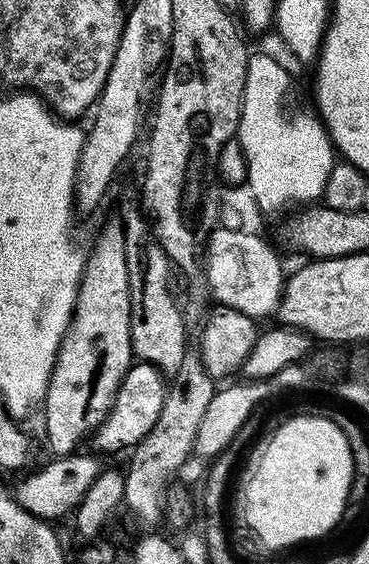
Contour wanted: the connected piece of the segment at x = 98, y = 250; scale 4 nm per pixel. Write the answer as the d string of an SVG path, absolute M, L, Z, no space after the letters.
M120 217L113 219L102 228L93 242L93 251L88 251L85 271L81 273L81 283L77 289L77 299L73 305L73 318L65 330L63 340L57 349L57 359L45 389L45 442L50 455L64 456L78 449L81 441L88 439L105 420L116 400L121 382L130 366L135 362L131 344L131 292L127 280L127 256L123 246L123 228Z

